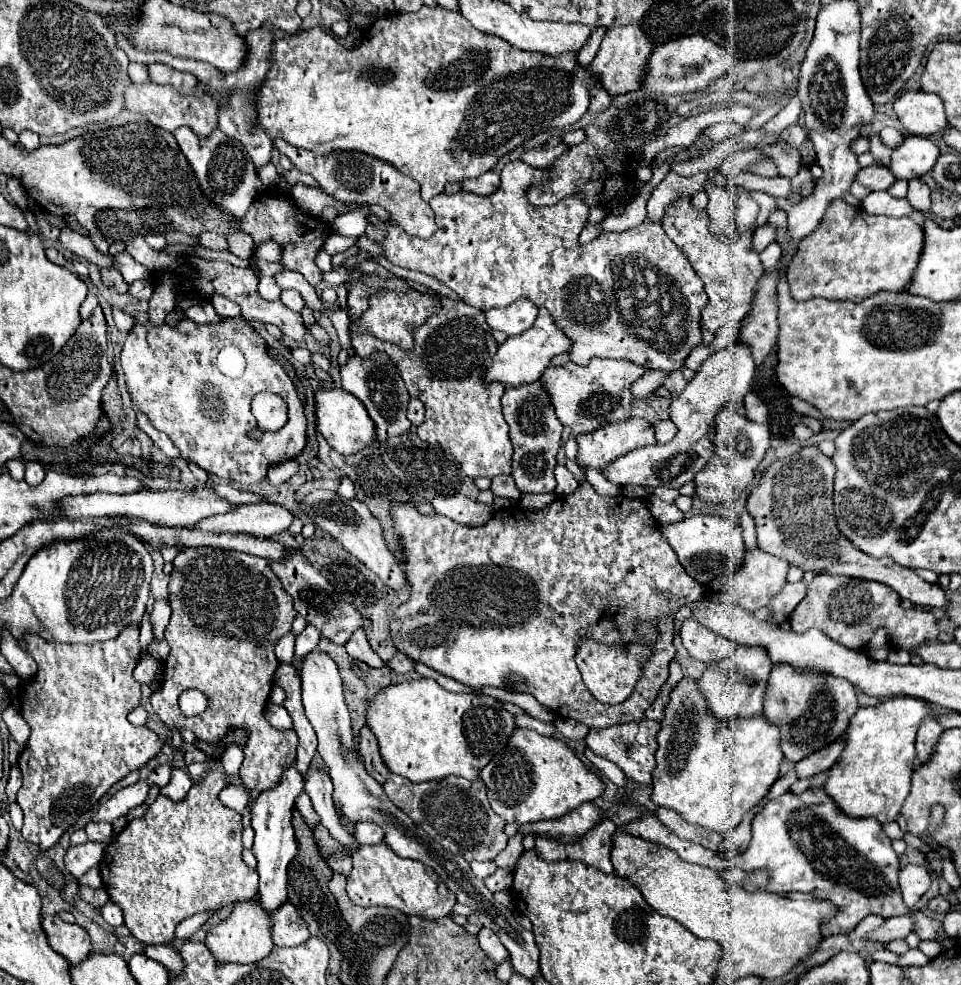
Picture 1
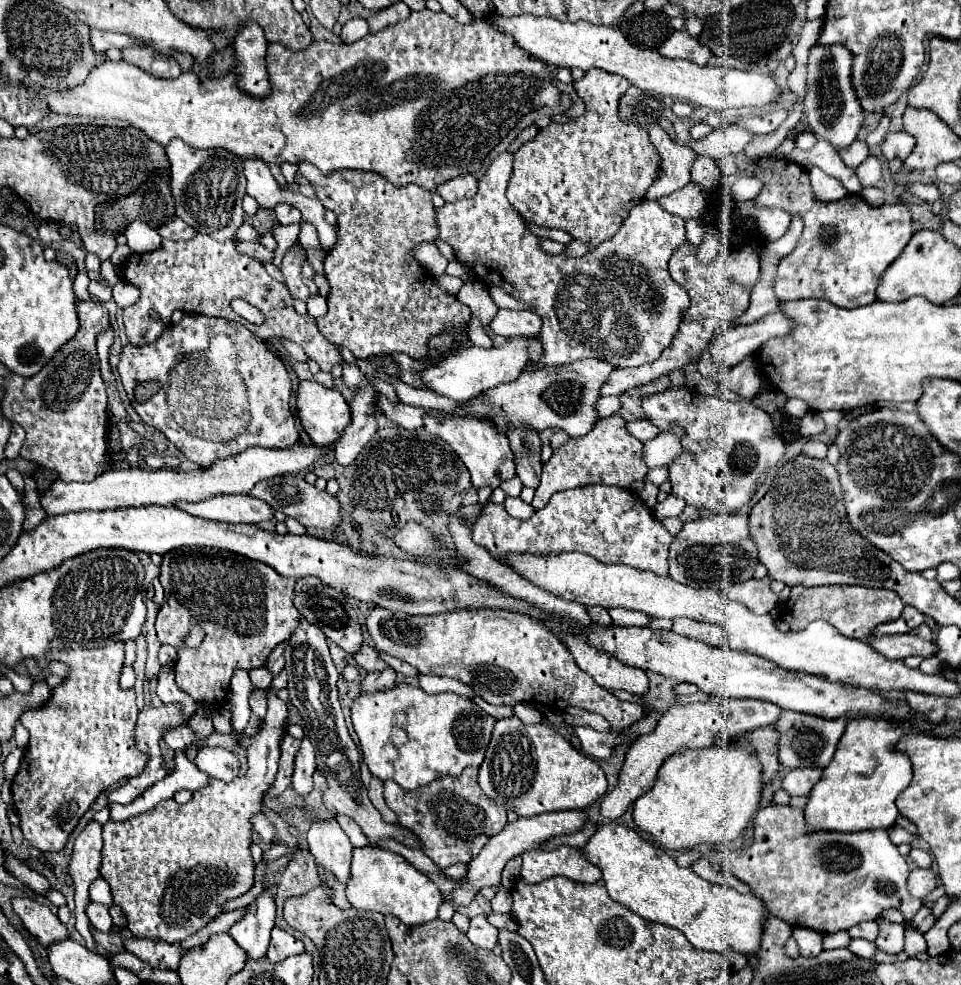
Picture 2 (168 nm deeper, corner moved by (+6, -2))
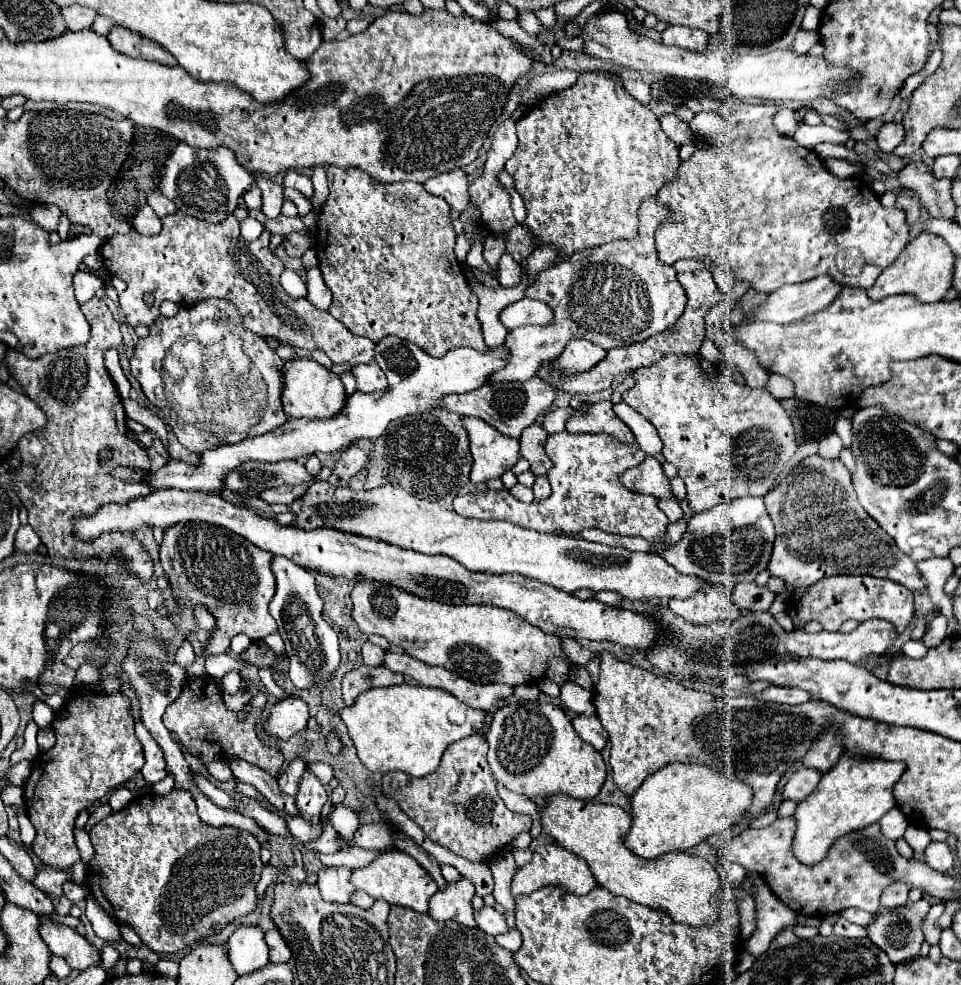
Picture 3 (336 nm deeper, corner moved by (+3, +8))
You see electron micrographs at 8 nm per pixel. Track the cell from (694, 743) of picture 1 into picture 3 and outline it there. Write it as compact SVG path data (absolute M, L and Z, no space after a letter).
M670 763L646 777L642 787L632 795L632 827L622 835L622 843L644 859L686 851L740 821L750 803L752 789L744 781L728 779L696 763Z

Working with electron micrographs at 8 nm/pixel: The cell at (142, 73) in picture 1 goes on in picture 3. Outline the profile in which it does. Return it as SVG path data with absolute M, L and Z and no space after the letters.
M99 16L92 24L92 29L99 35L106 36L111 31L115 23L104 16Z

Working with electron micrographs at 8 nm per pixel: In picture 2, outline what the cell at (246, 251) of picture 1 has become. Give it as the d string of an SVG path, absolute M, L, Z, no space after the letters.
M173 139L167 147L171 163L171 193L175 199L175 213L187 225L199 233L213 237L215 241L237 241L237 231L243 225L243 197L245 175L243 161L225 149L193 149L181 139Z

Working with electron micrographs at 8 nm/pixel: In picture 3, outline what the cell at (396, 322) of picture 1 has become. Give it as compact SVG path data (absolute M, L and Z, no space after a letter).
M326 167L326 173L330 193L318 211L316 255L322 277L334 295L330 313L354 335L364 335L376 343L388 335L396 335L416 343L432 357L444 357L454 347L488 351L476 317L478 297L470 291L462 263L454 255L456 231L448 203L412 181L376 183L360 169L340 167Z

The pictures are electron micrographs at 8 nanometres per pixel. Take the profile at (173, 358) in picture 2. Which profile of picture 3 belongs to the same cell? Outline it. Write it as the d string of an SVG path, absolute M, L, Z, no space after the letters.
M206 299L166 319L158 317L150 335L140 339L130 359L130 371L142 385L144 393L154 393L154 405L162 411L164 421L172 427L178 441L192 453L202 455L208 449L220 445L232 445L246 437L270 433L284 425L286 415L282 411L282 365L284 361L266 345L266 341L244 329L236 309L224 299Z

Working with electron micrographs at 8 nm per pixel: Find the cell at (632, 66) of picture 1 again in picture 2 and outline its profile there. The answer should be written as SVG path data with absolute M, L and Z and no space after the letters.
M587 71L583 79L575 81L587 113L569 125L551 123L517 151L507 199L523 219L539 227L563 229L597 247L613 237L629 211L643 201L659 169L659 157L647 131L635 123L623 123L617 115L619 97L629 87L631 83L625 83L621 75Z

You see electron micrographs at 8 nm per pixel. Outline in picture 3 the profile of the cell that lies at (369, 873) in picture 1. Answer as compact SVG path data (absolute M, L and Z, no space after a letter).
M398 849L382 853L368 867L354 869L350 881L356 889L366 891L372 899L384 899L390 905L402 905L408 909L416 909L418 913L428 911L428 901L438 891L432 877L428 877L428 873L416 863L416 859L408 857L408 853L398 851Z

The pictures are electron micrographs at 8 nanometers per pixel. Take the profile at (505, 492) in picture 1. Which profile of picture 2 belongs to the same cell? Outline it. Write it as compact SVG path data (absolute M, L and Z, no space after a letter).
M513 477L513 479L509 479L509 481L503 481L499 487L505 491L505 495L509 495L509 497L519 497L519 493L521 493L521 489L523 489L523 483L521 483L517 477Z

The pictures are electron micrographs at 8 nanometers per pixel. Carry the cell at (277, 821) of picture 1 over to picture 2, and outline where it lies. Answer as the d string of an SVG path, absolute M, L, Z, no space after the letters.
M267 883L263 887L263 893L245 907L243 919L229 929L229 935L239 943L239 947L247 951L249 959L259 959L265 955L269 945L269 933L275 925L275 913L277 905L273 885Z

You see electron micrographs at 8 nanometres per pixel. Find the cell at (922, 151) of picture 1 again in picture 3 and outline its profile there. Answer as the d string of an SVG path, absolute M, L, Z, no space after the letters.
M884 123L876 131L876 145L884 153L894 151L894 147L898 147L902 143L902 139L904 139L904 127L902 127L902 123Z

